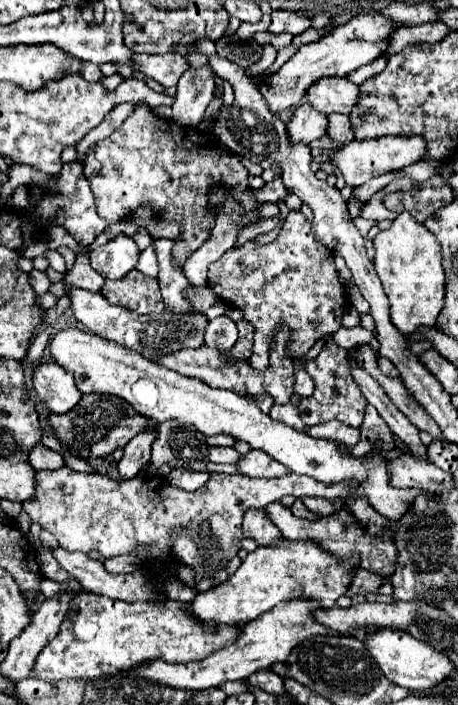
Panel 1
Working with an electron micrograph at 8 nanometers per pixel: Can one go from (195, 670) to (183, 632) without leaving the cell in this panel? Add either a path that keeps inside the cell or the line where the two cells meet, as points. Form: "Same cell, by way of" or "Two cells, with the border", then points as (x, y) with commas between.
Two cells, with the border (138, 668), (155, 660), (164, 660), (170, 663), (201, 661), (215, 650), (231, 645), (240, 636), (241, 632)

